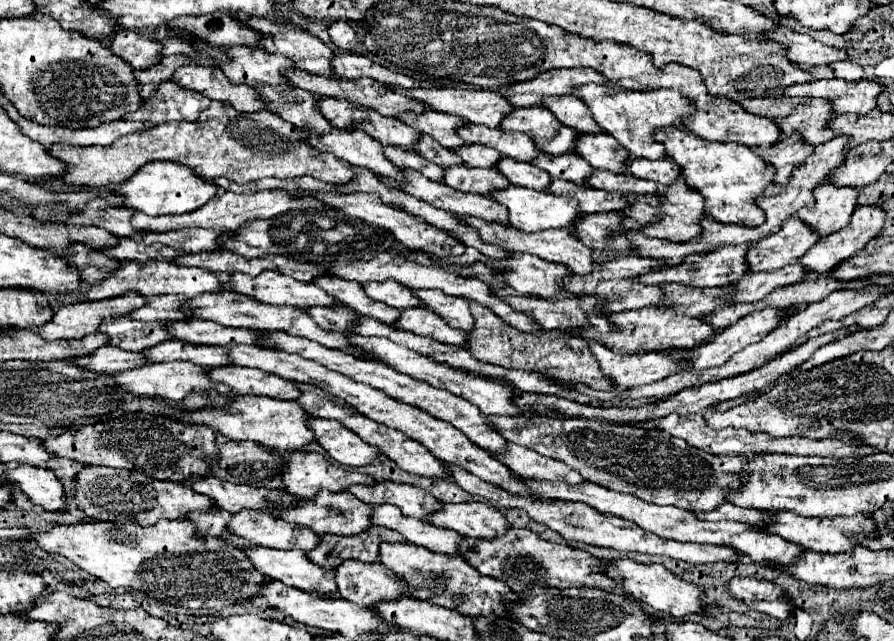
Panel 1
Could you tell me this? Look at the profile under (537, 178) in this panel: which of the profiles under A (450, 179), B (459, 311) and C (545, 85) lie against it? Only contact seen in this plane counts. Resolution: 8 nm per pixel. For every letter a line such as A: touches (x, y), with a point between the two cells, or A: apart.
A: touches (503, 175)
B: apart
C: apart

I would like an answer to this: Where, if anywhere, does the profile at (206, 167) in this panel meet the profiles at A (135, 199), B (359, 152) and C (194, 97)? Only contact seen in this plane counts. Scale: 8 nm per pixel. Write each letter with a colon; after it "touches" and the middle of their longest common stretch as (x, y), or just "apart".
A: touches (165, 160)
B: touches (326, 152)
C: touches (185, 120)

